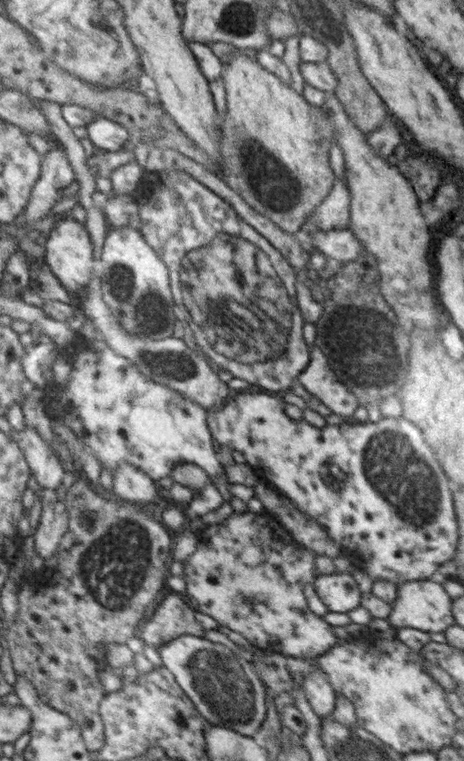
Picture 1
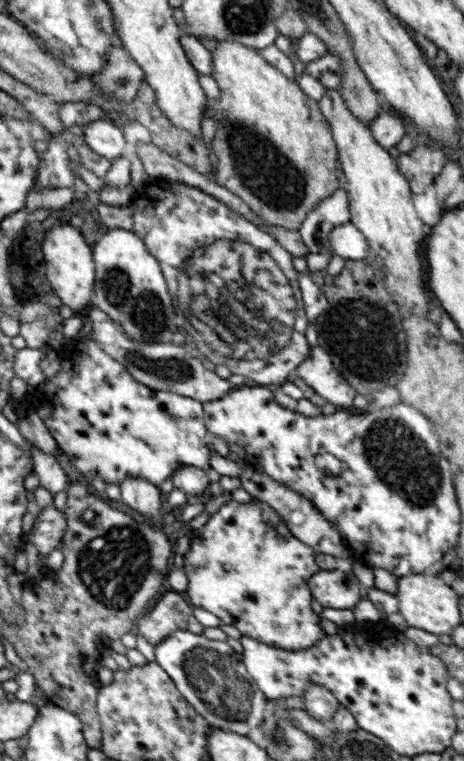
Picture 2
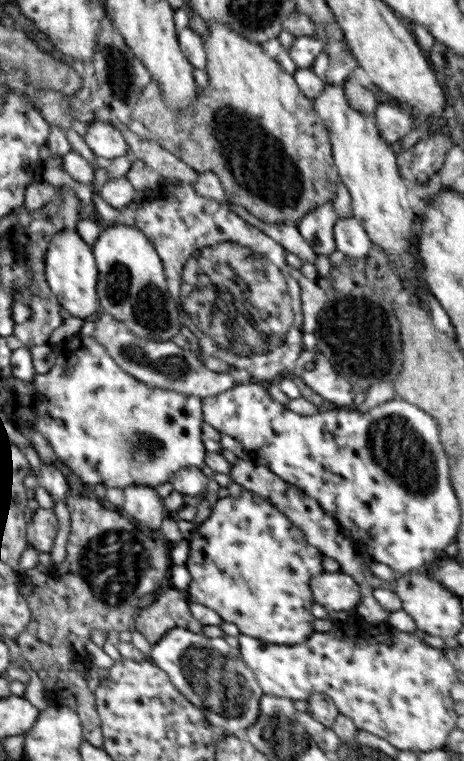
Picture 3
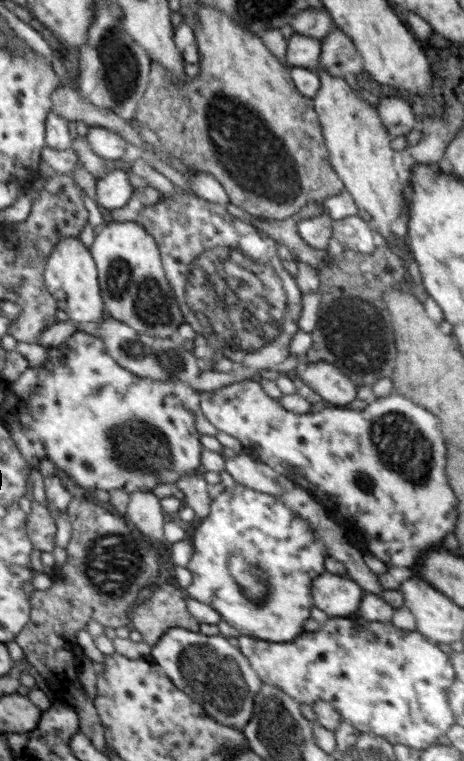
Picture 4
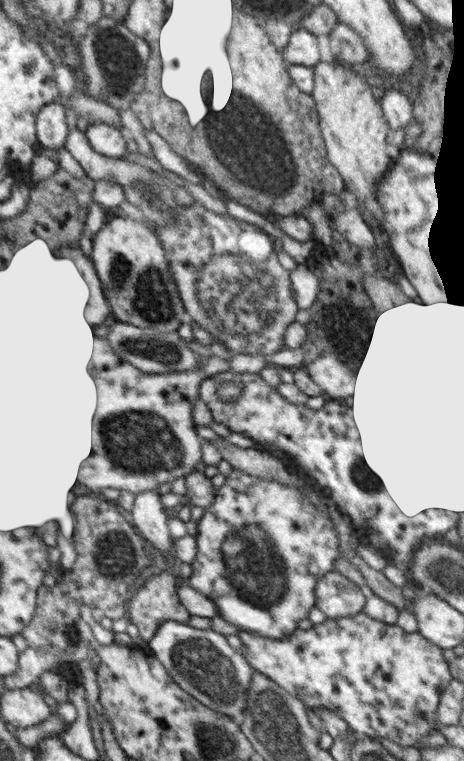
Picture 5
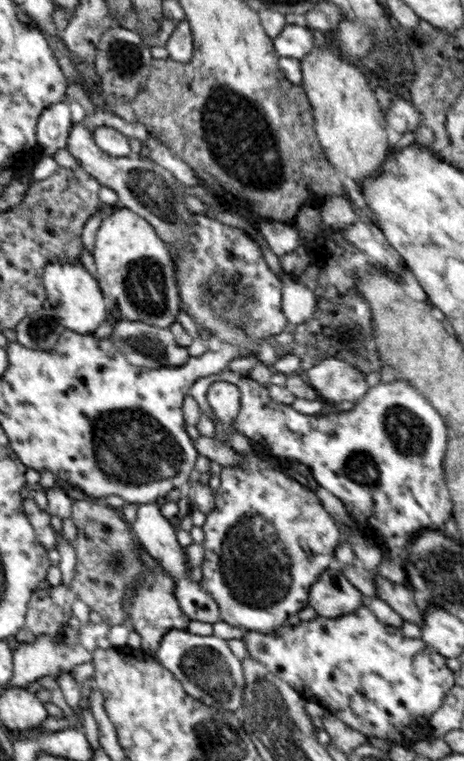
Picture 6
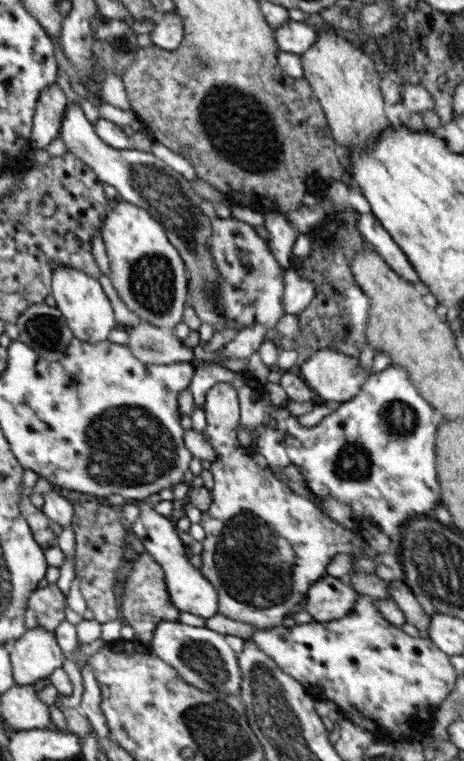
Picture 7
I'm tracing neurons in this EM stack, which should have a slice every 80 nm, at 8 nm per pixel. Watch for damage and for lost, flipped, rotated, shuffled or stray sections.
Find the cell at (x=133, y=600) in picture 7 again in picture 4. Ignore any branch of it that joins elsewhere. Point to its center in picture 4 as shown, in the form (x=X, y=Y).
(x=167, y=609)

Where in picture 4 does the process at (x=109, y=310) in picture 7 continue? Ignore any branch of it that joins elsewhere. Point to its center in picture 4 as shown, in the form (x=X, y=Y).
(x=71, y=273)

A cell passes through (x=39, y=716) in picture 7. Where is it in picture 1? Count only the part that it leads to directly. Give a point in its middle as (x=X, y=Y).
(x=4, y=725)

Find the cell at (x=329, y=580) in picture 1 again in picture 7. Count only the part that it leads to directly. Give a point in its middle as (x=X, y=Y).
(x=330, y=599)

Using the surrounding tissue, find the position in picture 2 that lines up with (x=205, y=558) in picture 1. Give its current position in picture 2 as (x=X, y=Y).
(x=202, y=557)

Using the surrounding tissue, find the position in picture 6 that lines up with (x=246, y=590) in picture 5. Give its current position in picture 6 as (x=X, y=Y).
(x=246, y=591)

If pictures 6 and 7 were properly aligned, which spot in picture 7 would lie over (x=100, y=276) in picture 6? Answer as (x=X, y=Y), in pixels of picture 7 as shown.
(x=106, y=277)

